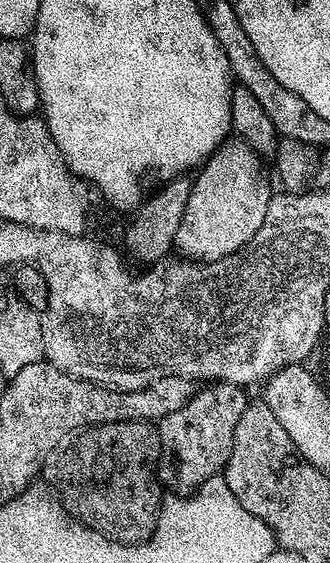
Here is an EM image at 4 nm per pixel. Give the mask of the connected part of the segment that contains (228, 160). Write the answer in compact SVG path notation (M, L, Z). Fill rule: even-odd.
M224 142L220 144L207 163L198 169L191 185L189 206L185 206L185 218L181 218L181 227L177 229L175 248L180 257L192 262L210 262L240 252L261 230L265 214L271 205L273 189L267 185L267 176L263 173L264 161L247 144L242 142Z

